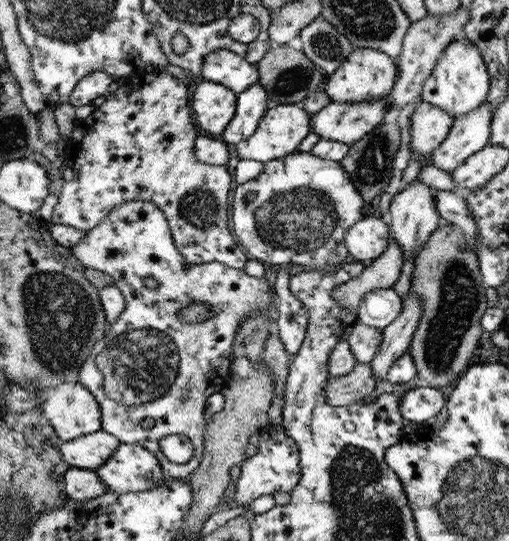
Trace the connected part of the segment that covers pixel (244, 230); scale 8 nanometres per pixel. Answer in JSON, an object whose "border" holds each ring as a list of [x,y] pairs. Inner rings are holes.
{"border":[[[298,151],[267,161],[264,163],[263,172],[257,178],[237,186],[237,192],[233,192],[233,232],[237,232],[237,240],[245,244],[249,256],[265,265],[303,265],[307,266],[307,270],[331,274],[335,266],[349,262],[347,258],[350,254],[345,248],[344,238],[347,232],[364,218],[363,208],[365,199],[339,161],[323,159],[311,152]],[[251,191],[255,192],[256,197],[249,201],[246,195]]]}

